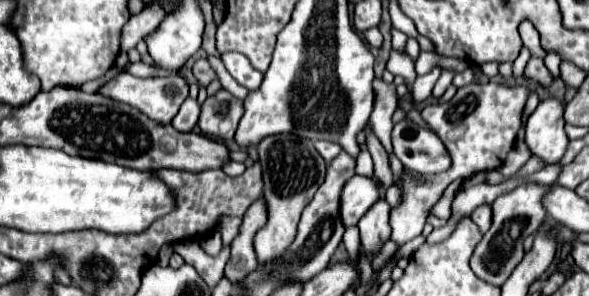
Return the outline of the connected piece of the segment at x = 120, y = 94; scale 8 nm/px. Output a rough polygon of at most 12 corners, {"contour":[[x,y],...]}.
{"contour":[[118,74],[98,94],[168,124],[188,96],[180,76]]}

